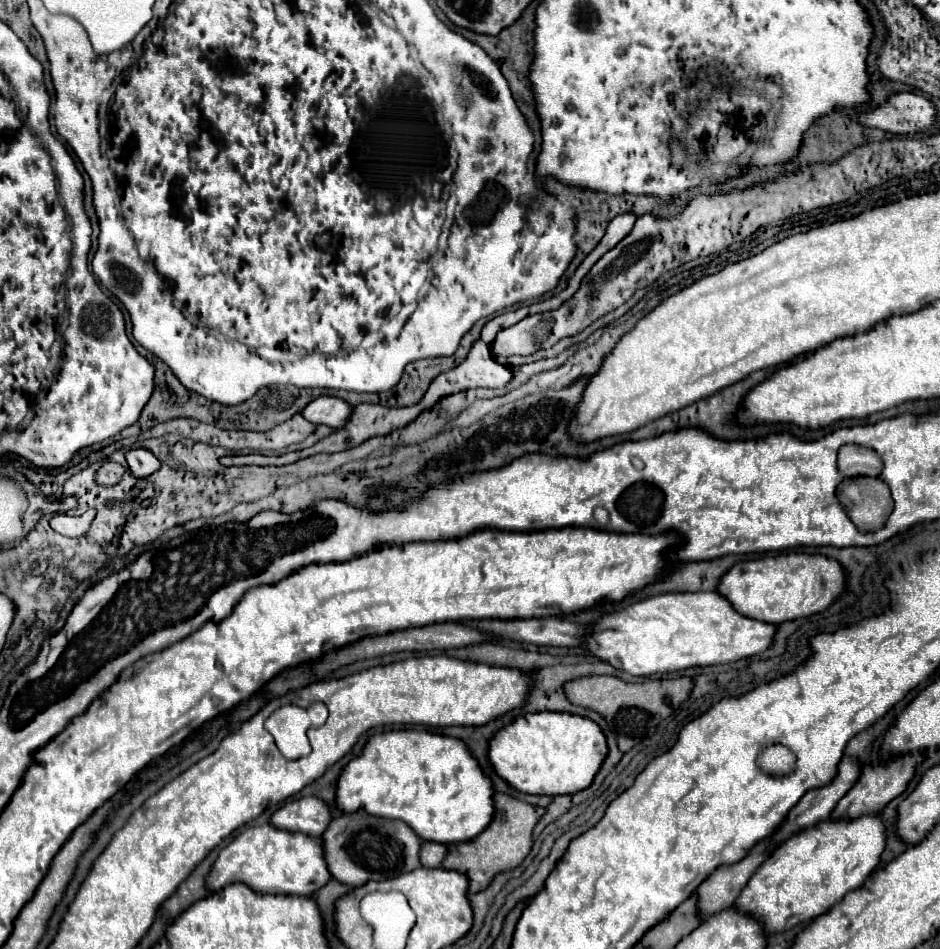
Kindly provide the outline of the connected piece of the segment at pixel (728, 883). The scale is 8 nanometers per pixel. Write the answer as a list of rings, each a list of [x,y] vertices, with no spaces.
[[[764,839],[756,847],[752,847],[742,861],[716,869],[708,877],[708,881],[704,881],[698,887],[700,913],[704,913],[704,917],[700,919],[706,921],[708,917],[732,907],[742,887],[748,883],[748,879],[754,875],[754,871],[762,865],[762,861],[768,855],[770,855],[770,847],[768,847],[768,839]]]

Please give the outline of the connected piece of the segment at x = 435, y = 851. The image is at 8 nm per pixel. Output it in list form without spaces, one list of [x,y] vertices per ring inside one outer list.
[[[422,843],[420,851],[420,861],[424,867],[442,867],[442,861],[446,857],[446,845],[442,843]]]

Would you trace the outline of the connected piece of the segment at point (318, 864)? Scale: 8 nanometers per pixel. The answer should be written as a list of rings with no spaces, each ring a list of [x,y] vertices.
[[[272,825],[262,827],[250,827],[244,829],[228,847],[224,847],[214,863],[214,869],[210,871],[206,885],[210,891],[220,891],[222,887],[244,881],[248,887],[252,887],[258,893],[286,893],[286,895],[312,895],[318,889],[322,889],[332,875],[328,873],[326,861],[324,861],[324,847],[320,845],[320,837],[310,837],[286,829],[276,829]]]

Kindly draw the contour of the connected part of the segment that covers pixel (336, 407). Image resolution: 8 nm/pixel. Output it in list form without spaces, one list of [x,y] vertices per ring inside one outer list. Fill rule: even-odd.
[[[328,395],[310,401],[304,407],[304,411],[300,411],[300,415],[304,415],[310,423],[328,425],[332,429],[338,429],[340,425],[344,425],[350,413],[352,413],[352,407],[346,401],[338,397],[328,397]]]

